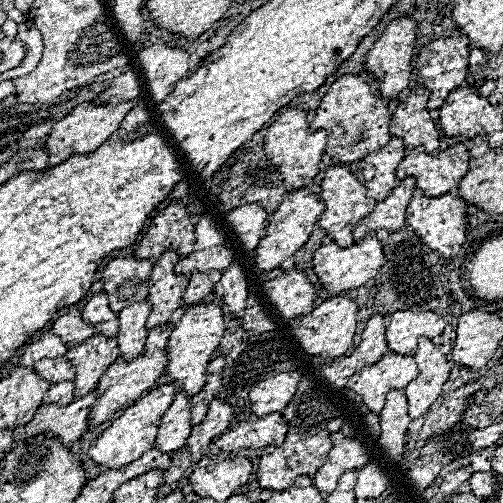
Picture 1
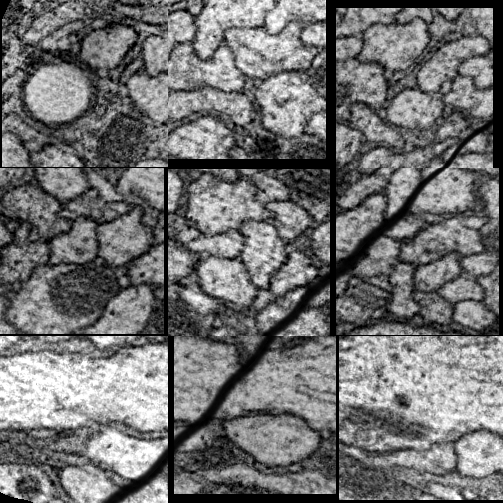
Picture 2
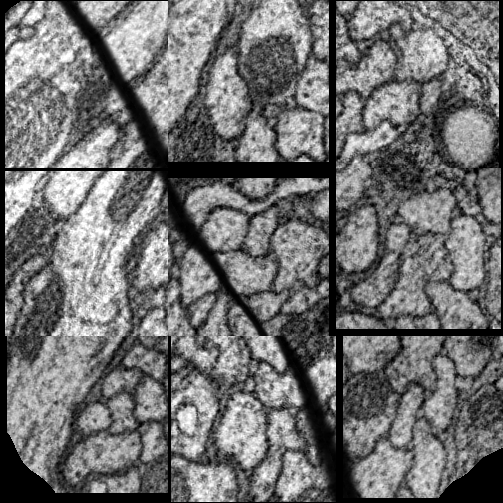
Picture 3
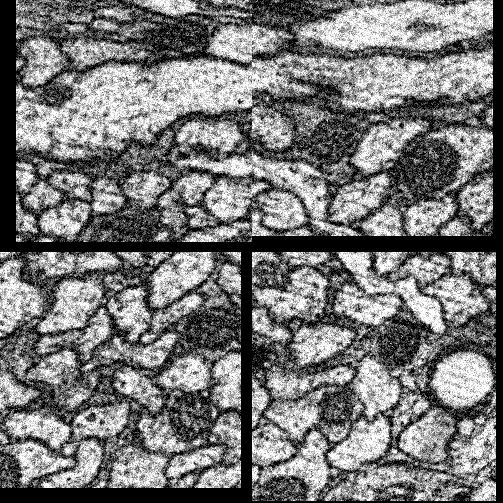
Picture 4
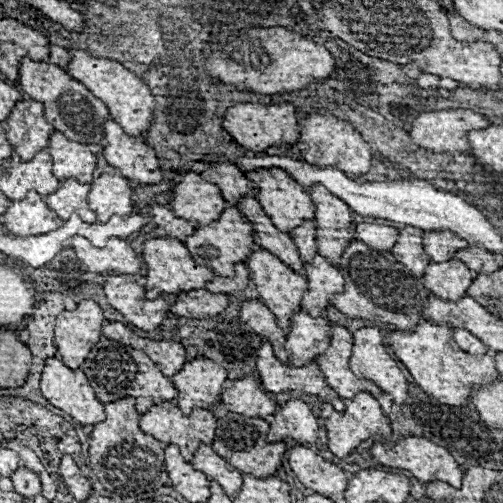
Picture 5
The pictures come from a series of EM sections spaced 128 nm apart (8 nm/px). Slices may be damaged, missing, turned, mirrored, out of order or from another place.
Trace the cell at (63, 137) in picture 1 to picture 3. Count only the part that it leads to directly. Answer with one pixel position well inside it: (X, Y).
(66, 190)

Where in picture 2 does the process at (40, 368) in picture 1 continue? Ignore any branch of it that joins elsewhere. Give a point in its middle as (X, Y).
(463, 286)

